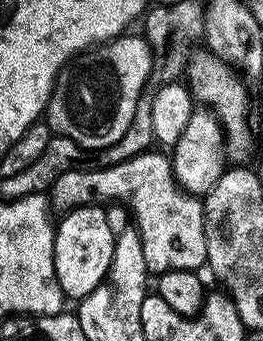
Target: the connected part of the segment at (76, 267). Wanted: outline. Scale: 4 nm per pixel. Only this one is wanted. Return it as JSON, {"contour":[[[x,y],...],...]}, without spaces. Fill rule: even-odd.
{"contour":[[[80,204],[57,219],[54,231],[56,280],[60,280],[60,288],[67,299],[86,298],[101,282],[105,282],[110,271],[116,230],[110,227],[110,218],[102,210],[105,209],[98,204]]]}

